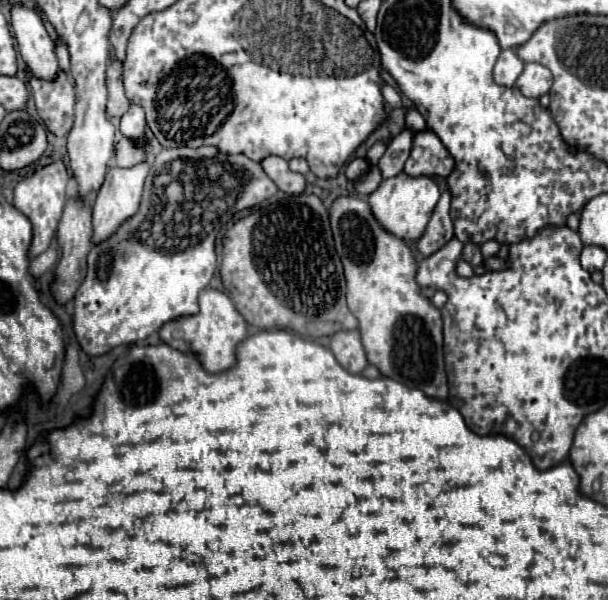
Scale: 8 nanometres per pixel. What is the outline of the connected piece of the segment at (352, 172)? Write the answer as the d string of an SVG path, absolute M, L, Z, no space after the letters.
M354 158L352 162L346 164L344 176L346 176L348 180L358 180L358 178L364 176L368 170L370 170L370 164L368 164L366 158Z

